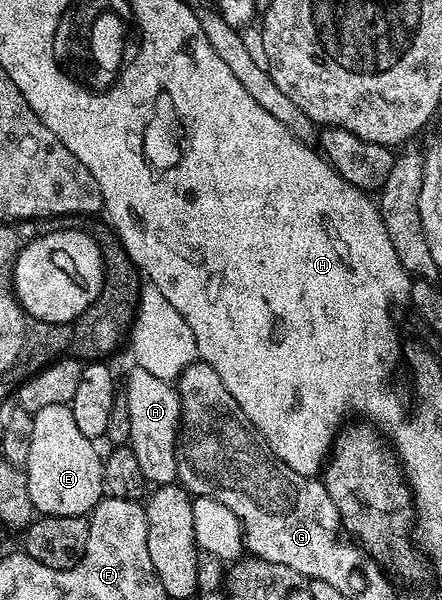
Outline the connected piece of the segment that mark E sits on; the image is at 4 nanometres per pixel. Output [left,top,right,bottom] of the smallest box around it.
[26,405,105,517]

